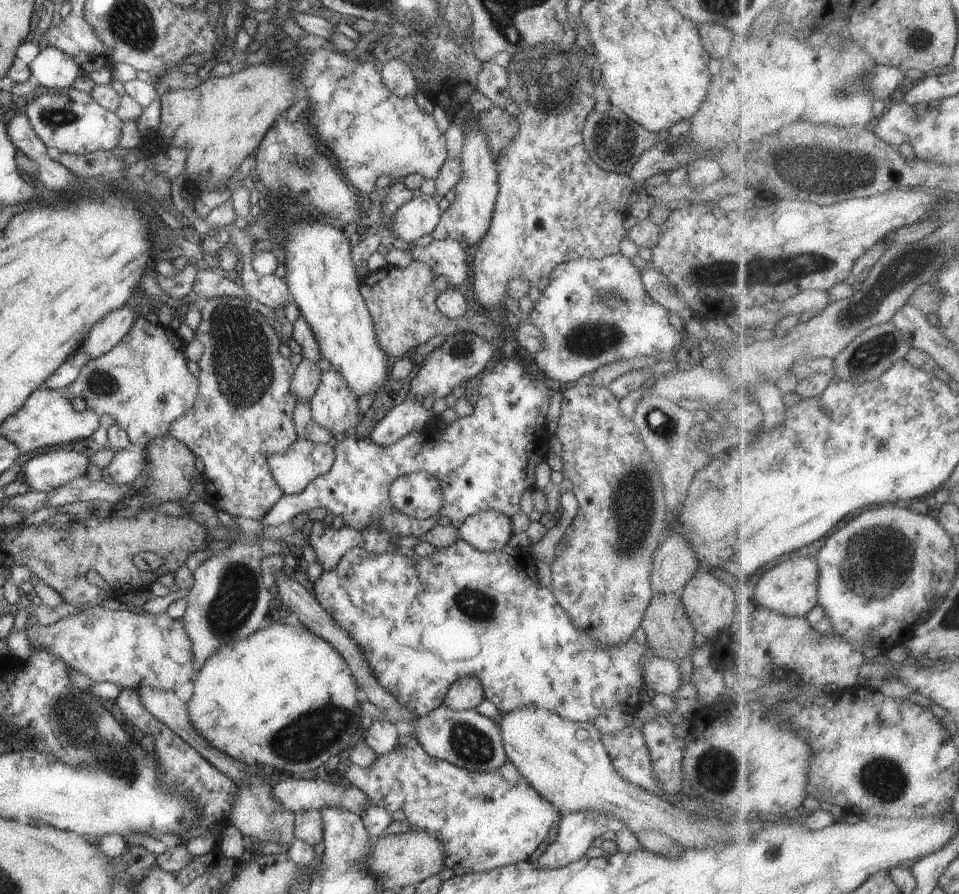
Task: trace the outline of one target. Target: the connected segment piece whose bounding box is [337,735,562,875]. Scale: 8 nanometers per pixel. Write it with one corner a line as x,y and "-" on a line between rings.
412,735
398,737
396,746
385,755
379,756
369,767
347,762
342,773
337,774
337,778
359,788
372,804
384,808
389,813
402,810
411,830
424,829
437,837
443,846
444,866
454,870
456,875
488,873
495,868
528,860
548,838
550,828
557,826
562,815
550,801
532,788
510,761
506,761
492,772
466,770
426,754

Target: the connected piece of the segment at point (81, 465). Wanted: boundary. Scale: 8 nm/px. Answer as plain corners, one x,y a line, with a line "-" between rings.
80,449
44,452
24,463
17,480
26,482
32,491
48,492
86,476
90,463

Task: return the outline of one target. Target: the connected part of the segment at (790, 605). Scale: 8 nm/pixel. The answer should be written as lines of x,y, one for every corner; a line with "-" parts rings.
803,553
799,557
793,557
776,565
769,571
764,571
749,584
749,588
752,599
761,605
791,617
806,617
821,602
821,566
816,556
804,556

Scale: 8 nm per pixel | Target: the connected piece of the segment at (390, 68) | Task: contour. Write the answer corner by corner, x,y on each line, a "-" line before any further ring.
392,59
384,63
379,73
385,87
397,97
413,97
418,91
412,70
403,60

